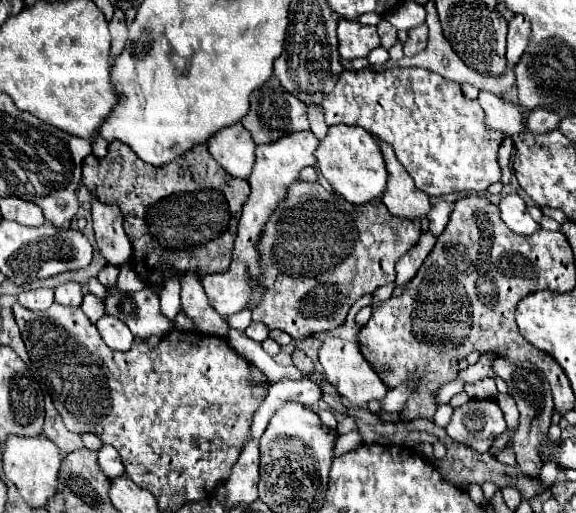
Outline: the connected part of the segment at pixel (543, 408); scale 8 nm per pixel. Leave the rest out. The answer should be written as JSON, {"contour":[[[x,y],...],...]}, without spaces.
{"contour":[[[494,358],[494,372],[508,384],[508,392],[520,410],[520,426],[514,436],[514,452],[518,458],[518,468],[528,478],[534,478],[540,474],[540,468],[544,464],[542,448],[544,448],[544,438],[548,434],[548,428],[552,424],[552,414],[554,414],[554,402],[552,402],[548,380],[534,364],[528,364],[528,362],[510,364],[504,358]]]}

